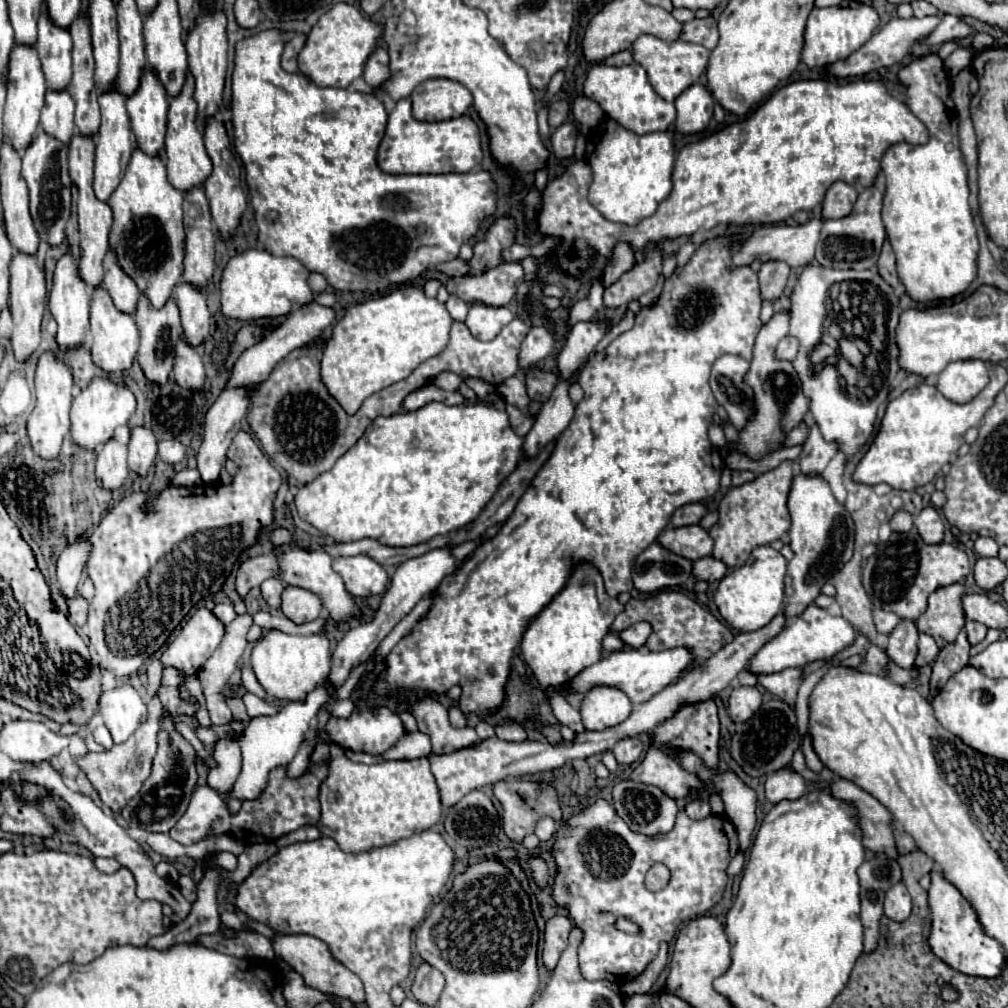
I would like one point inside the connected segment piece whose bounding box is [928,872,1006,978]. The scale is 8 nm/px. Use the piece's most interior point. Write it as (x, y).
(957, 938)

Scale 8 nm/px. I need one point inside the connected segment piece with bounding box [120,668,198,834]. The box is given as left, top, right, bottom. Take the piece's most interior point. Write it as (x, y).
(164, 797)

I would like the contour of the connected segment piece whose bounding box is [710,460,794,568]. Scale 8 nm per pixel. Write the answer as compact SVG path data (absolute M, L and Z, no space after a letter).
M784 460L774 470L758 474L752 482L746 482L738 488L730 488L728 494L722 498L718 510L720 520L710 528L710 536L714 540L712 556L722 560L728 568L742 566L748 554L764 544L778 540L790 528L790 514L788 514L788 492L792 486L794 470L792 462Z

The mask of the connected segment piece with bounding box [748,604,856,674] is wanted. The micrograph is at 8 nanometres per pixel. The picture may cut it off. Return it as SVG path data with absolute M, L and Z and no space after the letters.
M810 604L796 620L788 622L782 632L772 638L764 648L750 660L748 670L756 674L774 674L784 668L802 668L814 660L830 660L840 650L848 648L856 638L856 630L842 616L830 616L824 608Z

